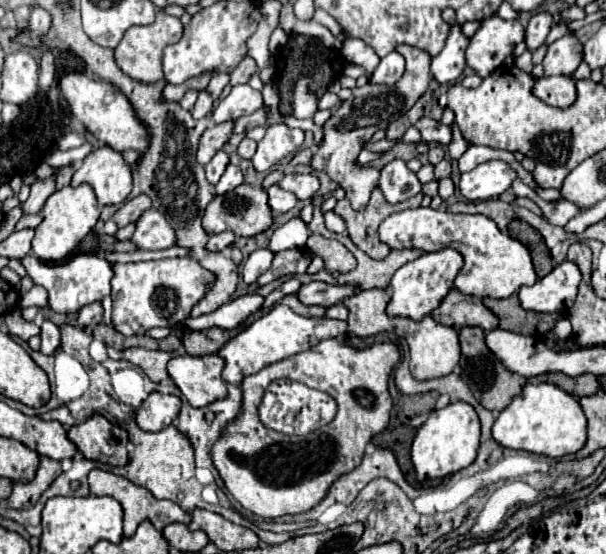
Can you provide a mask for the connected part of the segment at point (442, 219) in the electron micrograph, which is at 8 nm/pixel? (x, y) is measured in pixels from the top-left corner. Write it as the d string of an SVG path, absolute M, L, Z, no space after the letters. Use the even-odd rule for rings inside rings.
M414 208L390 214L380 224L380 240L390 250L402 248L418 248L418 250L438 250L450 246L458 250L464 258L464 266L460 268L454 288L472 294L478 298L508 298L518 292L520 286L532 286L538 278L532 266L532 258L528 248L502 234L498 226L482 216L482 214L452 214L446 210L432 210L432 208Z

